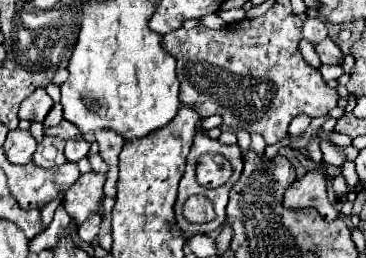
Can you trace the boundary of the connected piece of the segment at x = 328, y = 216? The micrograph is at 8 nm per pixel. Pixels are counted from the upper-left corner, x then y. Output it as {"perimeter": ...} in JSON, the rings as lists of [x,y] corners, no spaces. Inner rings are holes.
{"perimeter":[[[318,167],[316,171],[306,173],[300,181],[296,179],[284,193],[282,205],[284,209],[304,209],[314,207],[320,211],[320,215],[326,221],[332,221],[338,217],[338,211],[330,205],[326,197],[326,171]]]}

